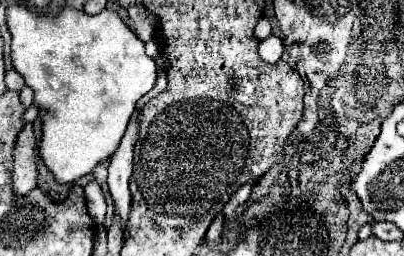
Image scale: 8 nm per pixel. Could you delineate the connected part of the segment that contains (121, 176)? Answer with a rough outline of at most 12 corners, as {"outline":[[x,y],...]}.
{"outline":[[133,114],[117,152],[109,158],[109,192],[123,232],[131,208],[129,178],[139,128]]}

